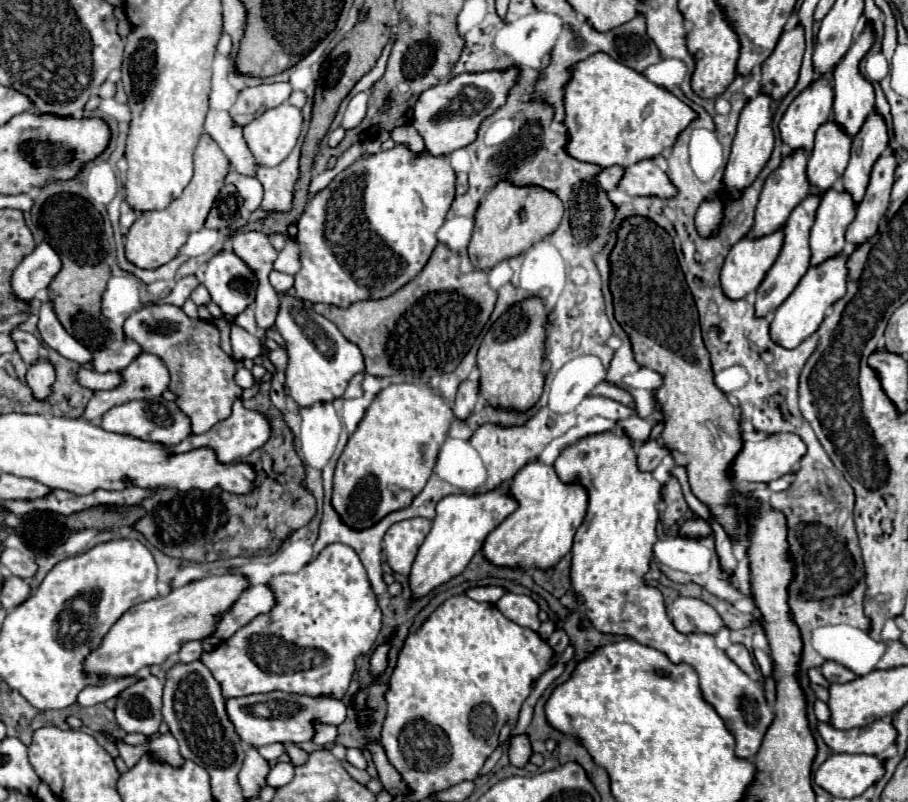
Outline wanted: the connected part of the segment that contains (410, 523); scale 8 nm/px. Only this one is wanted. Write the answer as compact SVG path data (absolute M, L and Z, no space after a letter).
M410 518L390 526L382 544L388 566L398 574L408 576L416 552L424 542L424 538L428 536L428 532L430 532L430 520L426 518Z

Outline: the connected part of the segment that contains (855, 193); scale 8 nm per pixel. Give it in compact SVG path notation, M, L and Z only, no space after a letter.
M872 112L864 122L862 130L852 138L850 164L842 176L844 190L852 194L852 200L856 202L856 206L864 200L872 166L884 154L886 148L888 148L886 124L882 116Z

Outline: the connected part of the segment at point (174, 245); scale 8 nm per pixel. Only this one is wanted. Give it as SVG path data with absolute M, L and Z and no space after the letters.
M202 136L196 152L194 152L194 178L190 180L188 188L182 192L180 198L176 198L166 210L152 210L142 212L136 222L130 226L130 232L126 234L126 258L138 268L158 268L168 264L174 256L178 256L178 250L186 244L188 236L192 232L198 232L204 228L206 216L218 196L218 192L224 186L224 176L228 172L228 158L220 150L220 146L210 138Z

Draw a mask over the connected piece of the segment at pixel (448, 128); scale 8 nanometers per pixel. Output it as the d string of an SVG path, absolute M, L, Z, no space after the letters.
M508 68L506 72L480 72L480 74L460 74L448 82L440 82L420 94L414 106L414 128L424 138L426 150L432 156L446 156L458 148L468 146L476 138L480 122L494 114L506 102L510 86L516 82L518 70Z

